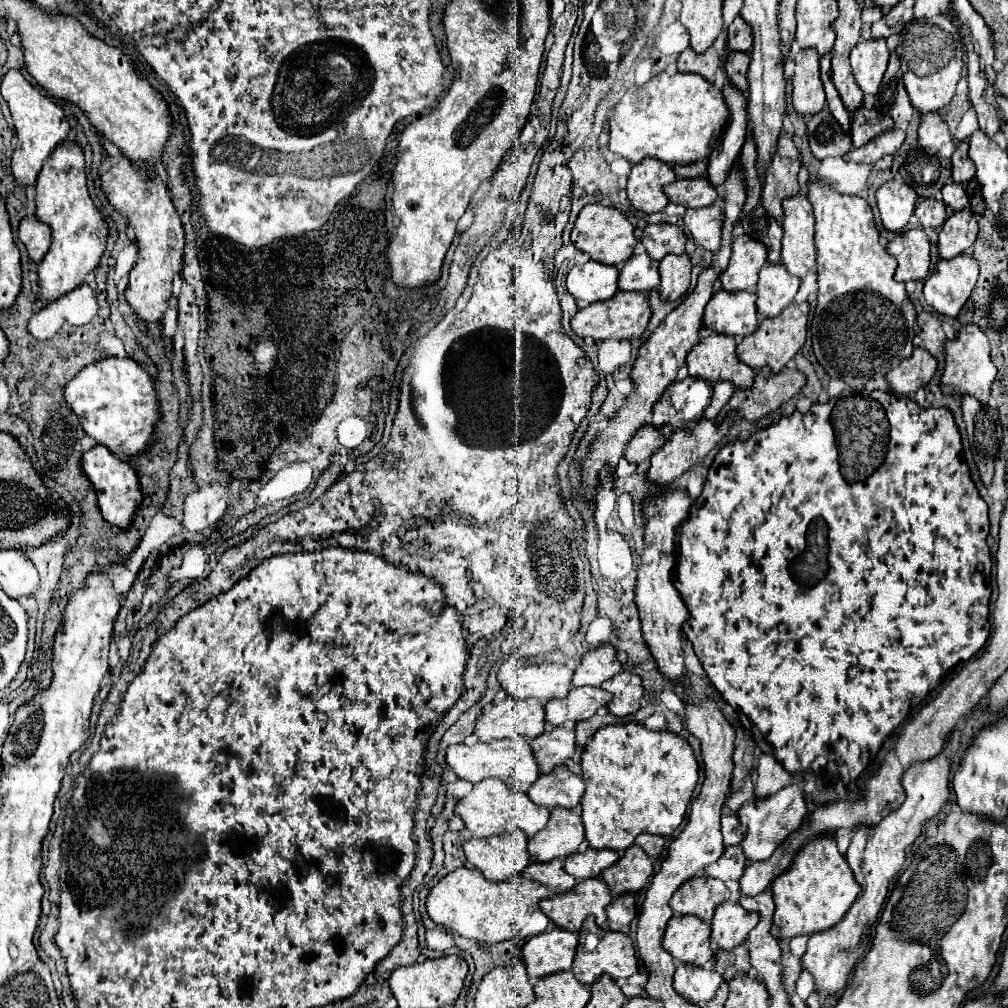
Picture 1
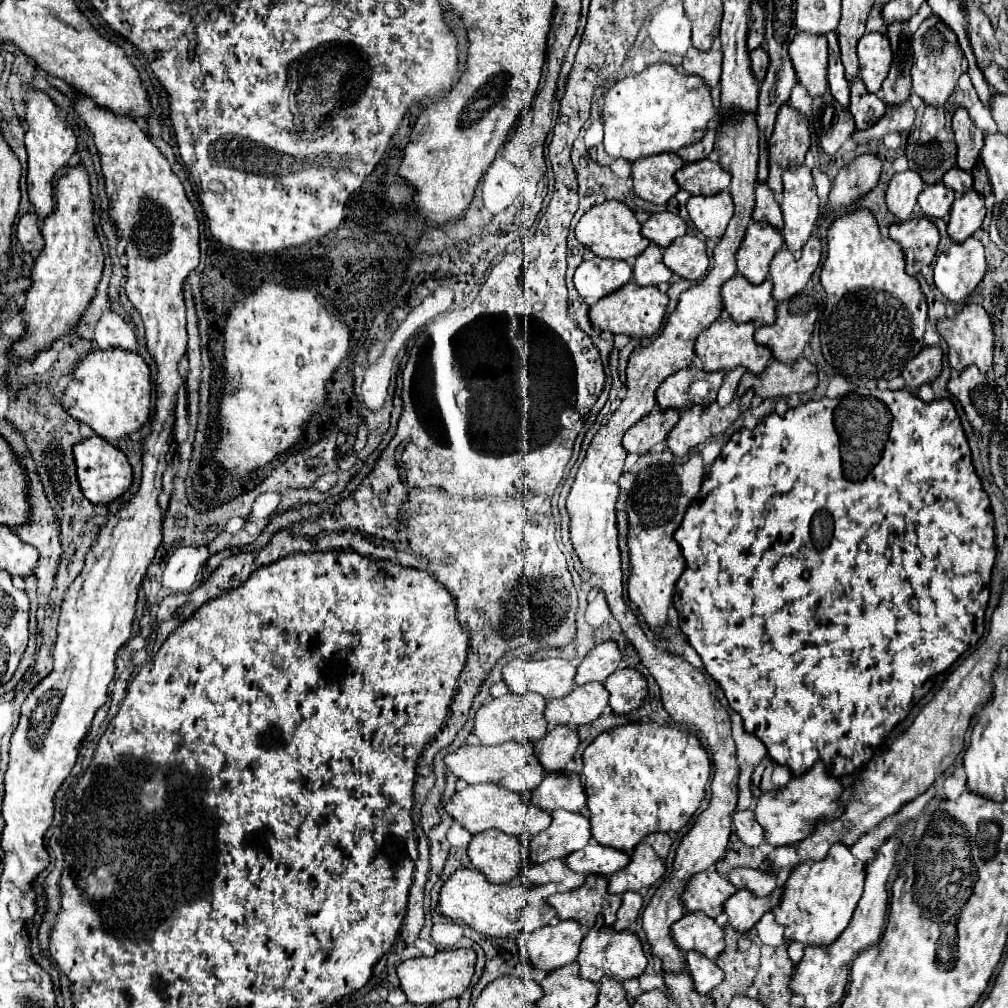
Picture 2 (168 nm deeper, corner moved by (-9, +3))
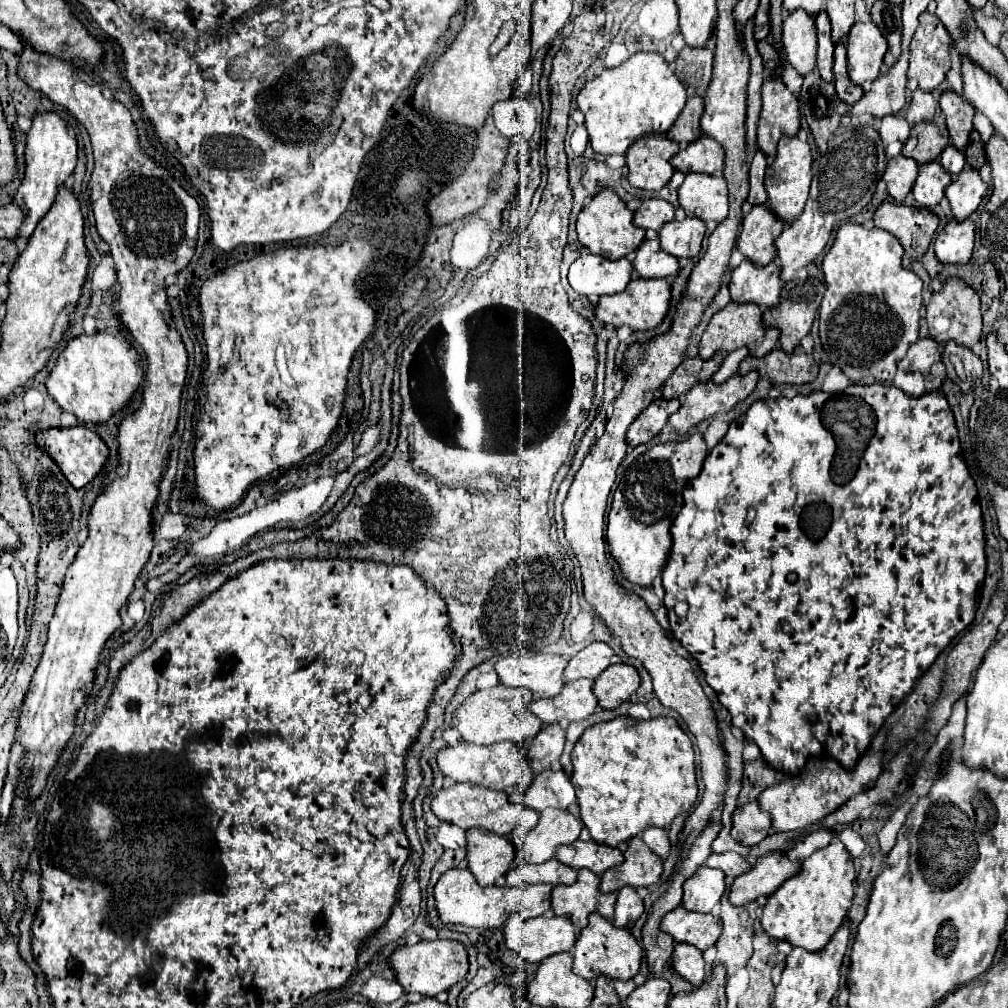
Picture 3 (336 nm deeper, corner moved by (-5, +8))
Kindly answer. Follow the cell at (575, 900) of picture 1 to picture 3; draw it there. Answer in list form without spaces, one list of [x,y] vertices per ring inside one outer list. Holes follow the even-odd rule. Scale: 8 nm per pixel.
[[[588,869],[578,871],[574,885],[556,885],[552,889],[552,909],[556,915],[568,915],[576,929],[588,923],[588,915],[596,911],[600,877]]]

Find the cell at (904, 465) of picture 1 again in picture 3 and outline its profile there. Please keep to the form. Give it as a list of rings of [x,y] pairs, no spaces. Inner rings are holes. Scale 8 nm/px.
[[[851,384],[846,391],[832,395],[832,401],[824,405],[824,425],[832,429],[832,437],[828,437],[828,429],[820,425],[820,401],[824,401],[822,391],[808,397],[796,395],[794,399],[762,399],[754,401],[742,417],[730,423],[724,439],[708,451],[702,473],[692,479],[684,491],[684,505],[672,523],[672,549],[662,571],[662,585],[666,589],[664,607],[668,611],[672,635],[698,661],[706,675],[704,681],[718,693],[718,701],[728,709],[732,725],[740,727],[746,739],[760,747],[766,763],[792,775],[804,769],[810,755],[832,755],[846,769],[858,763],[868,751],[872,737],[898,707],[902,697],[910,693],[916,679],[932,665],[938,653],[974,621],[976,593],[986,571],[986,539],[978,493],[960,455],[958,429],[944,393],[932,391],[912,399],[890,385]],[[678,601],[688,603],[688,613],[684,617],[674,613]],[[810,713],[818,715],[818,723],[808,723],[806,715]]]

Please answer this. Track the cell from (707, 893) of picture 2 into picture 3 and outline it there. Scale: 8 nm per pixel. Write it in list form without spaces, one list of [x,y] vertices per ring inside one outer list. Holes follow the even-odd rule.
[[[702,865],[692,877],[684,881],[682,905],[688,911],[710,913],[710,909],[720,901],[724,891],[726,891],[724,873],[720,873],[720,869],[710,869]]]

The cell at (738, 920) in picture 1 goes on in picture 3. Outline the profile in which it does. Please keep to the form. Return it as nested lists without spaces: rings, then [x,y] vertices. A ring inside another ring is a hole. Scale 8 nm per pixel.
[[[772,851],[756,859],[752,869],[744,877],[736,877],[730,887],[730,903],[746,905],[756,901],[760,895],[770,895],[788,877],[794,877],[800,869],[796,865],[800,859],[790,861],[784,851]]]

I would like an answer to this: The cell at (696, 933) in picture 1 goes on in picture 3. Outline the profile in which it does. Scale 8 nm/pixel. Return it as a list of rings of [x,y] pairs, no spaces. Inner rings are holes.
[[[682,905],[664,915],[660,929],[674,937],[678,943],[690,943],[700,951],[714,945],[722,933],[722,921],[714,915],[686,911]]]

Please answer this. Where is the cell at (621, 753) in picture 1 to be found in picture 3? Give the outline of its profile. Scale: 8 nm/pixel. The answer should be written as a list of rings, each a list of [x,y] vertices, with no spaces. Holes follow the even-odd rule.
[[[616,717],[606,723],[588,727],[572,749],[572,785],[576,789],[580,819],[588,827],[592,839],[600,845],[616,847],[640,835],[648,827],[668,827],[680,813],[690,811],[696,801],[696,769],[694,749],[688,735],[678,727],[672,717],[656,717],[638,721],[630,717]]]

